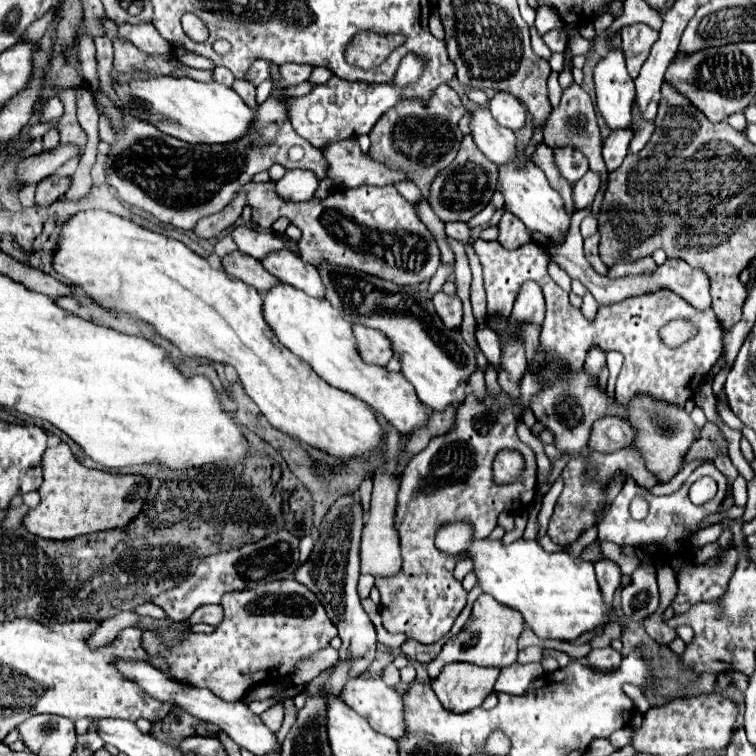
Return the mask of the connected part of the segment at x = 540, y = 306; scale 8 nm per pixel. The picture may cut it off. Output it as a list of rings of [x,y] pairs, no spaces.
[[[526,281],[520,287],[510,319],[516,323],[536,323],[536,325],[544,321],[544,295],[540,285],[536,285],[534,281]]]

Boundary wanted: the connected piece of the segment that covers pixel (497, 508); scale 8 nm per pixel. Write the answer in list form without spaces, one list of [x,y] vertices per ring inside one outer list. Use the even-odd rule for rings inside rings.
[[[500,393],[498,399],[486,397],[486,401],[468,395],[456,411],[454,431],[432,437],[428,447],[406,465],[400,477],[394,513],[402,567],[392,577],[376,577],[376,587],[382,595],[382,625],[390,633],[406,633],[420,643],[436,643],[450,631],[454,619],[466,605],[466,591],[462,583],[452,577],[458,559],[434,547],[434,535],[440,525],[470,521],[476,539],[484,539],[496,527],[496,519],[502,511],[514,513],[520,507],[530,507],[536,495],[536,457],[516,435],[518,417],[520,407],[506,393]],[[504,449],[516,449],[524,457],[524,477],[512,485],[496,485],[492,477],[494,457]]]

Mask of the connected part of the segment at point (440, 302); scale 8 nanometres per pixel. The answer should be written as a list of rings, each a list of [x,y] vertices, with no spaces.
[[[440,291],[432,297],[432,301],[444,325],[448,325],[450,329],[462,329],[462,301],[458,299],[458,295],[446,295]]]

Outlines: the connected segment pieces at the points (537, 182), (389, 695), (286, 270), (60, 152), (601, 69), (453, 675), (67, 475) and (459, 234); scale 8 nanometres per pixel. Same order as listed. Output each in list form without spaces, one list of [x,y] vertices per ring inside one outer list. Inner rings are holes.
[[[518,151],[516,159],[512,163],[498,169],[498,173],[500,173],[498,183],[500,183],[500,191],[506,199],[508,211],[512,211],[530,231],[538,231],[538,233],[546,235],[550,241],[564,241],[570,231],[570,215],[566,213],[564,199],[560,197],[558,191],[554,191],[550,187],[542,169],[538,169],[538,165],[534,165],[532,161],[528,161],[522,169],[518,169],[520,159],[522,159],[522,151]]]
[[[350,679],[342,697],[344,703],[362,715],[376,731],[392,739],[404,737],[406,723],[402,695],[388,687],[382,679]]]
[[[284,249],[280,253],[270,253],[262,265],[266,271],[270,271],[282,283],[292,285],[310,297],[326,299],[324,283],[320,279],[318,269],[312,265],[306,265],[298,255]]]
[[[60,145],[54,151],[48,153],[40,153],[34,157],[28,157],[24,161],[20,161],[18,165],[18,175],[16,175],[16,183],[18,185],[32,185],[32,183],[40,183],[44,177],[54,175],[58,167],[62,167],[66,161],[78,157],[78,149],[74,145]]]
[[[620,49],[608,51],[608,55],[594,69],[598,111],[610,131],[632,127],[634,105],[634,81],[626,71],[624,55]]]
[[[450,663],[440,677],[432,681],[432,689],[442,707],[452,713],[466,713],[480,707],[492,693],[500,669],[474,667],[470,663]]]
[[[66,443],[48,447],[42,457],[44,483],[38,507],[30,509],[22,525],[44,539],[74,539],[96,531],[116,529],[126,525],[144,505],[148,481],[142,475],[112,475],[98,469],[88,469],[78,463]]]
[[[444,223],[446,227],[446,235],[460,241],[460,243],[468,243],[468,237],[470,237],[470,229],[464,225],[464,223]]]

